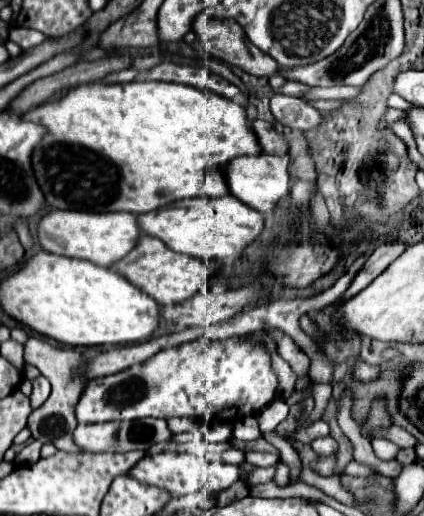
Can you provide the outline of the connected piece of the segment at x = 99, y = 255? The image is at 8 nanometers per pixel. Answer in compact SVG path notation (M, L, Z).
M52 209L38 221L38 241L44 251L76 257L94 265L110 267L132 251L138 237L136 215L132 213L86 213L86 211L62 211Z

